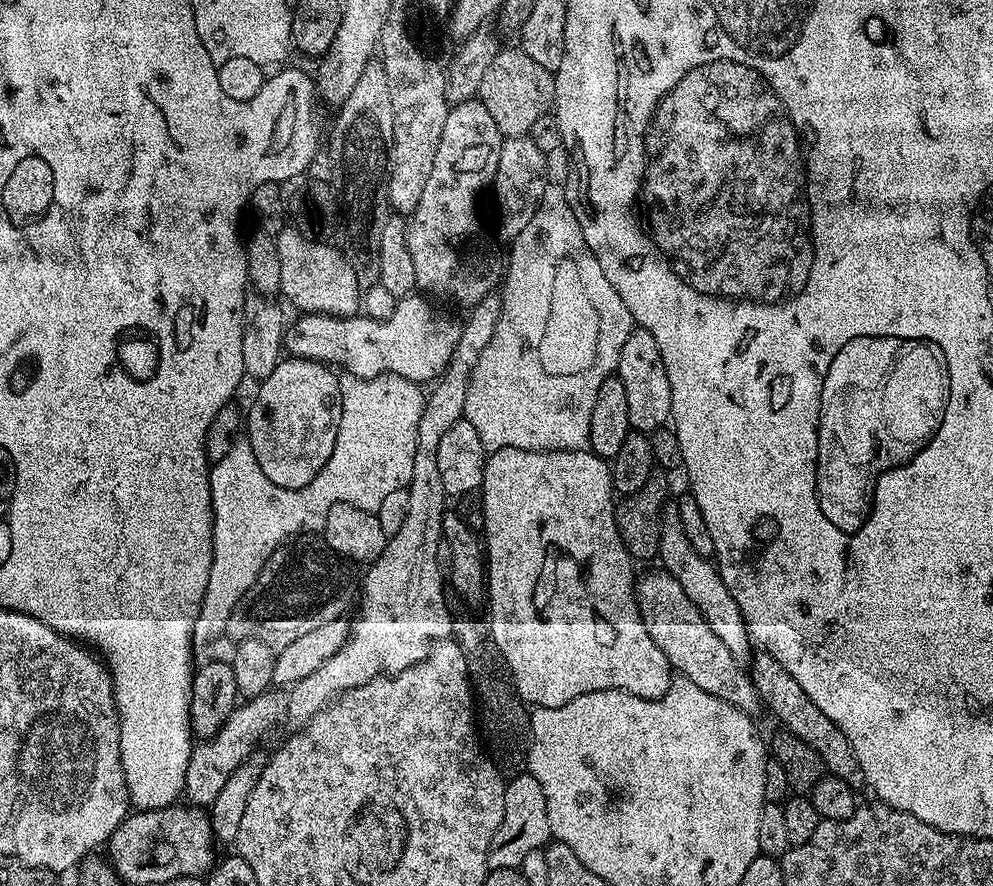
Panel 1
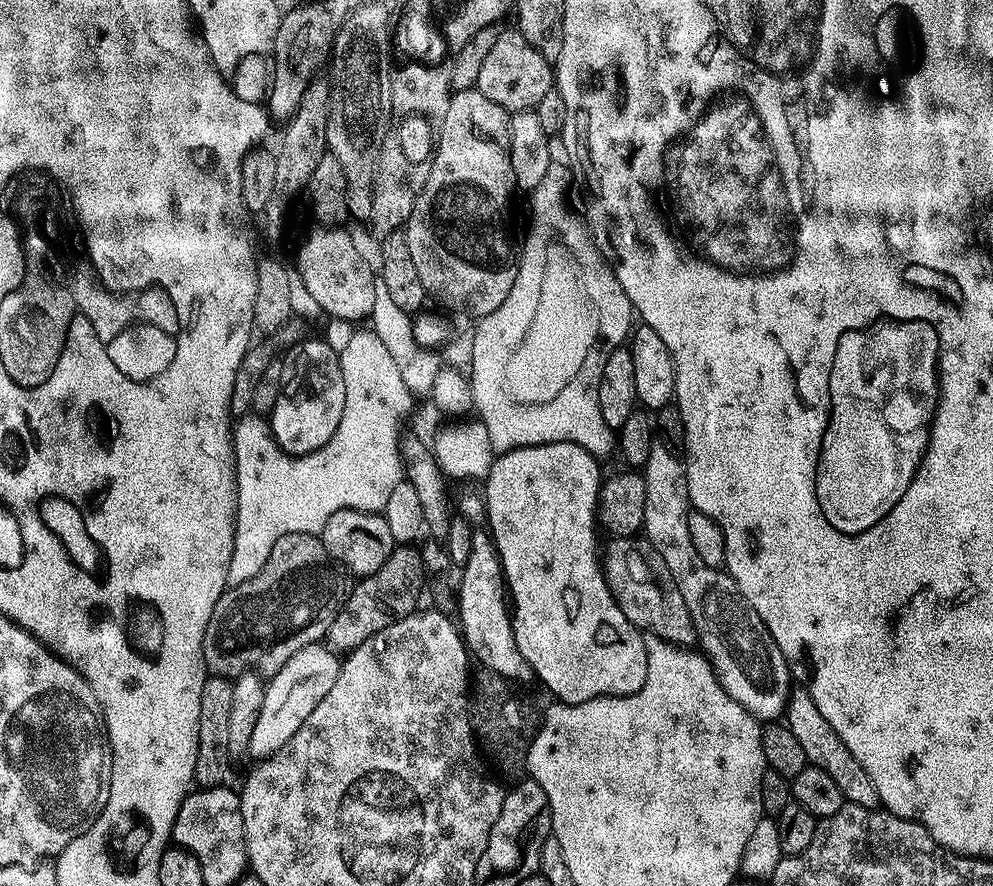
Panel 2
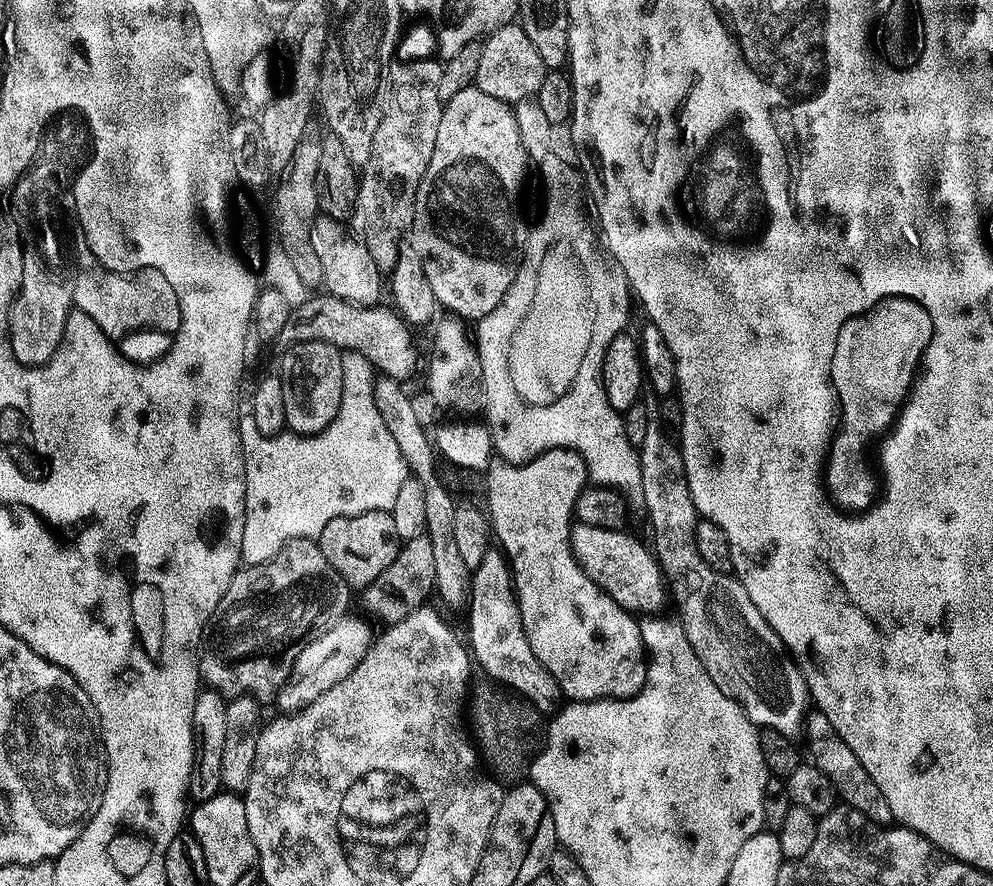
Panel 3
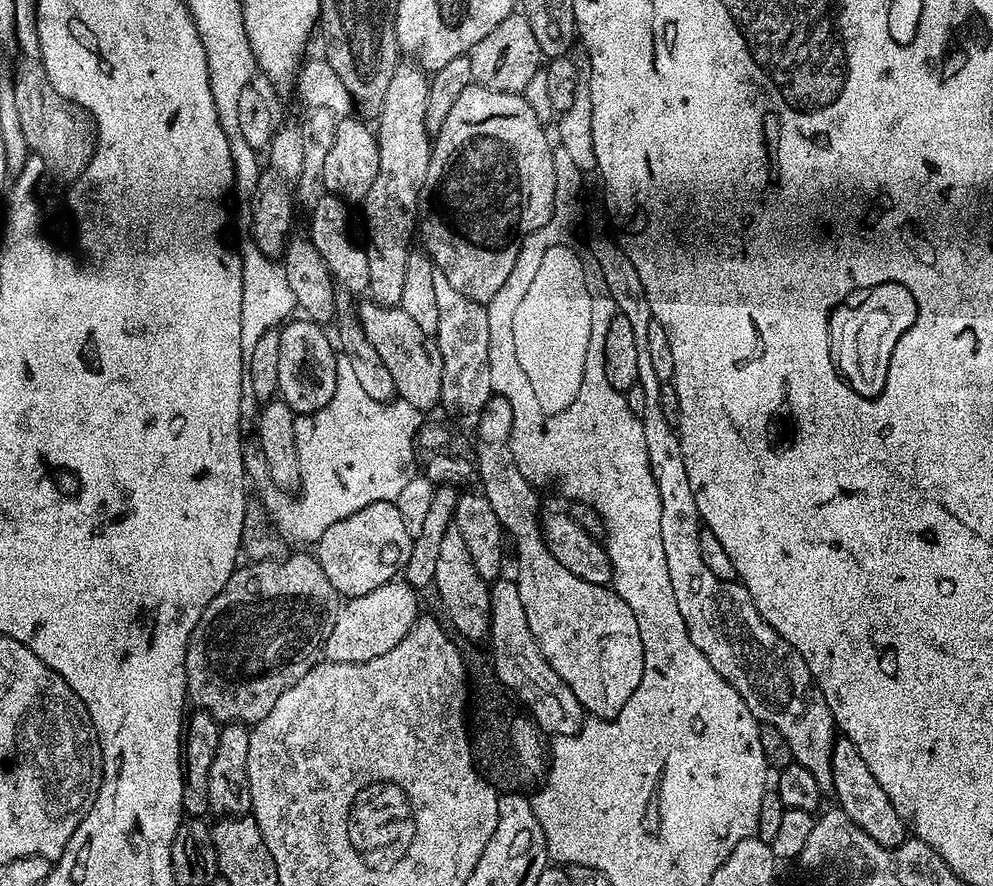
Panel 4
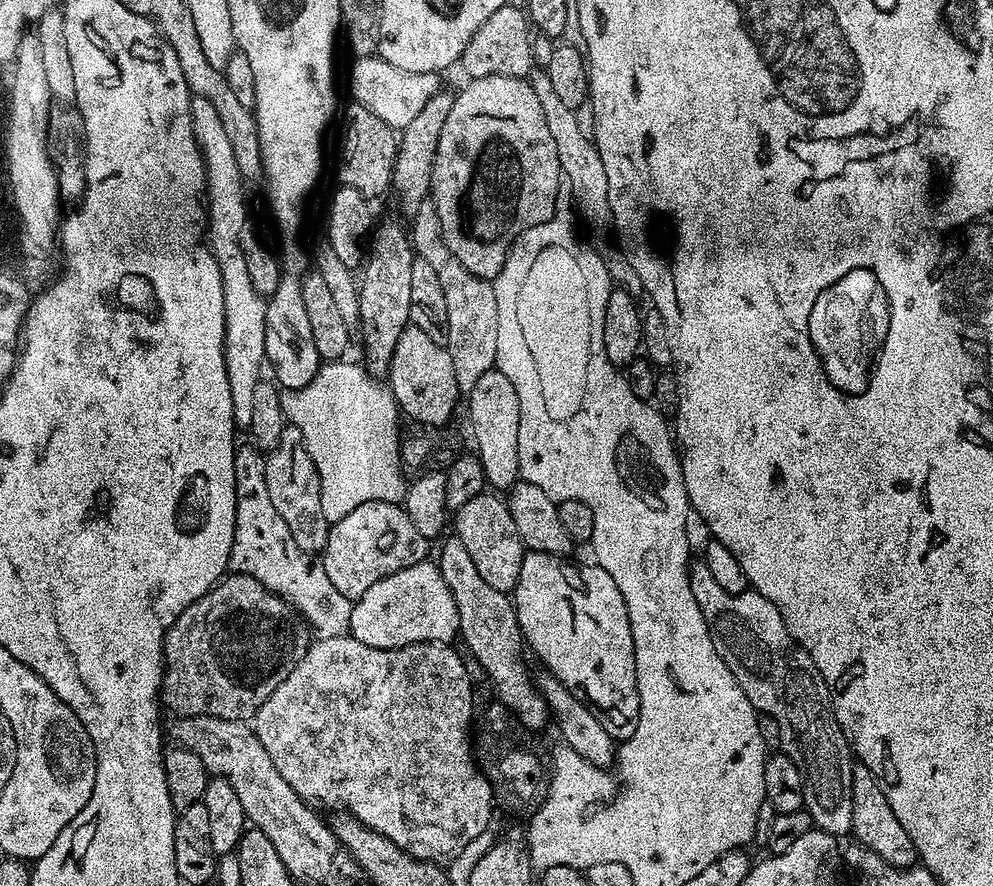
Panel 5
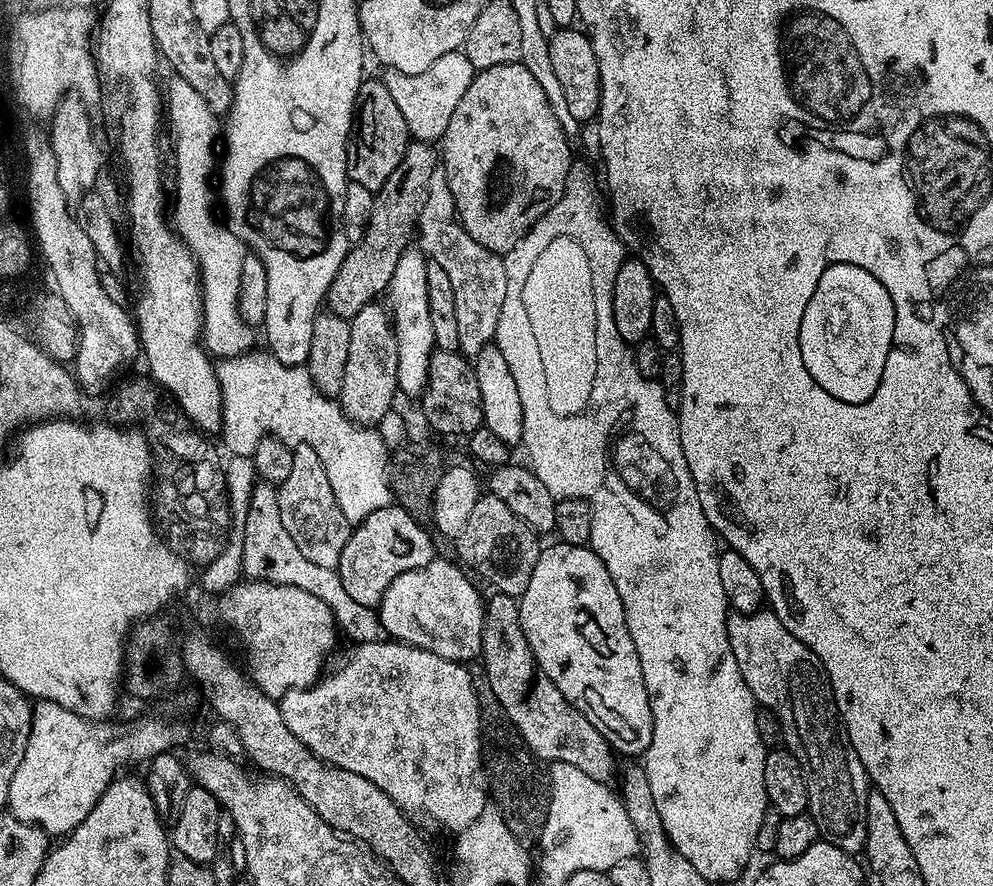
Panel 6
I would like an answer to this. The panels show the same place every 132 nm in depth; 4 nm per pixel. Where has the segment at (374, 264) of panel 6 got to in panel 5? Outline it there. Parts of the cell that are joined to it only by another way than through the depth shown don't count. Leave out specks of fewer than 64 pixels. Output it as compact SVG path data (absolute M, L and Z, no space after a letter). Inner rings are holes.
M441 90L422 106L422 111L406 126L398 136L398 147L396 149L396 161L392 171L393 193L400 195L400 208L408 218L415 216L420 204L429 195L432 187L432 163L434 154L438 150L438 138L442 138L442 126L446 117L450 115L450 106L454 106L455 95L450 91Z

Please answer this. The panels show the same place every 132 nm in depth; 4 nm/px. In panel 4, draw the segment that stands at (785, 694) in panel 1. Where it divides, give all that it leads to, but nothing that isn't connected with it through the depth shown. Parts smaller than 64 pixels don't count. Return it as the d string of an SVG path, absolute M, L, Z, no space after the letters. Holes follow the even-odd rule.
M840 738L832 745L832 787L834 797L836 796L837 802L840 803L837 804L839 811L846 813L850 822L857 824L866 834L870 834L870 838L874 838L878 846L897 848L909 839L908 825L898 814L898 810L894 810L886 790L878 786L878 778L870 774L870 766L862 759L858 746L854 746L852 740Z

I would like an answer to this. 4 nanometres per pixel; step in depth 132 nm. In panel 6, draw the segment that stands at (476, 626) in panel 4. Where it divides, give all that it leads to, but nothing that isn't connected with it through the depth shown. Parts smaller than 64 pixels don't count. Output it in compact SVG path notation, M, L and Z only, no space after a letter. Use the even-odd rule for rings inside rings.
M496 592L492 594L492 597L490 595L487 597L484 606L484 633L480 656L482 661L484 660L483 675L487 676L502 710L506 710L517 734L523 738L525 746L532 751L537 761L548 760L547 762L552 764L569 764L582 770L582 774L594 778L600 786L611 785L613 783L611 780L615 776L617 779L617 757L614 755L612 745L608 743L607 735L597 730L595 724L566 699L562 690L558 690L558 686L554 686L554 682L550 682L548 675L540 671L540 667L536 664L534 654L530 650L530 642L526 642L526 634L520 625L520 605L517 597L507 596L502 592Z

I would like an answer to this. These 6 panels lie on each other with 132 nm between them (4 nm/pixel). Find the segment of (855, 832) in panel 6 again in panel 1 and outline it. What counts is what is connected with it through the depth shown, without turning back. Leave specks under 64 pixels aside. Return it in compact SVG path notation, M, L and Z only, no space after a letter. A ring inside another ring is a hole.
M669 502L664 506L664 513L660 515L660 555L658 557L663 571L672 573L672 577L686 590L690 602L698 606L702 618L718 638L722 638L722 646L734 654L734 658L741 662L747 661L753 655L754 645L748 635L748 627L742 618L740 604L734 602L728 587L722 582L720 570L711 559L698 554L694 546L686 539L686 530L682 530L682 522L678 518L676 504Z

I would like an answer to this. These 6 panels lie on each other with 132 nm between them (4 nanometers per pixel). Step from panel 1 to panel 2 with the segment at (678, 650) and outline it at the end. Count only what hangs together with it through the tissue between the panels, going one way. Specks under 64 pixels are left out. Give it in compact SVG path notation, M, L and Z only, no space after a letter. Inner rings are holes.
M612 538L607 541L608 553L602 556L604 576L617 606L630 618L636 628L651 634L657 640L665 640L677 646L697 643L696 627L686 610L686 602L670 574L670 566L662 562L662 554L644 538Z

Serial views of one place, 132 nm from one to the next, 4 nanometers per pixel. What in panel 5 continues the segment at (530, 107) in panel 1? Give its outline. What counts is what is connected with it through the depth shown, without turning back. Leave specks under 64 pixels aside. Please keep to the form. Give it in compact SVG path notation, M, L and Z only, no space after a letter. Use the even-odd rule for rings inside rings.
M505 2L482 26L478 26L474 38L461 54L459 67L464 67L465 77L477 80L487 76L519 76L527 77L534 67L532 58L532 32L530 21L523 7L515 8L512 2Z

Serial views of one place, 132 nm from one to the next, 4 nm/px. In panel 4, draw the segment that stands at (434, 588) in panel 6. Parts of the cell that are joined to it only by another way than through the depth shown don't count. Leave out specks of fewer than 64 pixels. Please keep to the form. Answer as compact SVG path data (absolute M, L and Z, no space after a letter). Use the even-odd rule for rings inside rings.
M393 582L383 584L365 596L353 596L348 604L331 621L326 632L326 639L322 644L329 661L354 662L361 664L370 658L378 658L378 654L386 654L386 650L394 650L398 642L416 623L417 589L407 582Z

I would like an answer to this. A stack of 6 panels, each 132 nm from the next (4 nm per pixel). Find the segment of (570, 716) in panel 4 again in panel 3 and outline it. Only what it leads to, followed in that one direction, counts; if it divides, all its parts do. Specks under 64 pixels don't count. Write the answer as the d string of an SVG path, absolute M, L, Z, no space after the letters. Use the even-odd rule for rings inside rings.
M489 547L482 558L481 564L472 572L472 591L466 608L467 612L469 611L468 636L472 639L470 652L475 663L476 660L480 663L479 667L487 676L491 676L493 680L503 684L505 688L523 697L537 713L555 713L562 704L560 687L555 678L542 666L542 662L538 662L538 658L534 658L534 650L530 650L530 642L526 638L522 626L520 605L516 603L516 589L512 578L512 570L505 553L499 547Z

